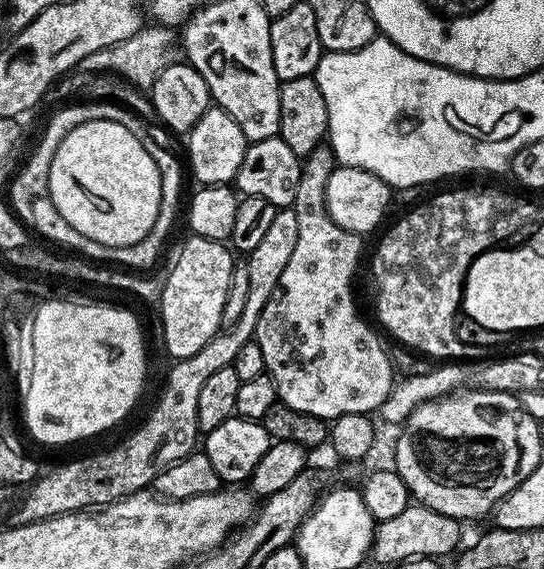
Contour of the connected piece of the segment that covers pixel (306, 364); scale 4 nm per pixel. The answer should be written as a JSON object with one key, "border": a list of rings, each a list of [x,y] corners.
{"border":[[[327,148],[306,155],[302,163],[293,203],[297,216],[297,245],[293,247],[293,256],[289,256],[289,264],[285,264],[285,272],[281,272],[278,288],[269,296],[265,308],[261,308],[253,339],[265,356],[265,371],[275,382],[278,401],[289,408],[297,408],[297,412],[309,412],[324,420],[378,411],[397,383],[386,348],[363,323],[351,295],[351,281],[363,254],[364,239],[341,228],[327,215],[324,188],[336,165],[335,155]]]}

